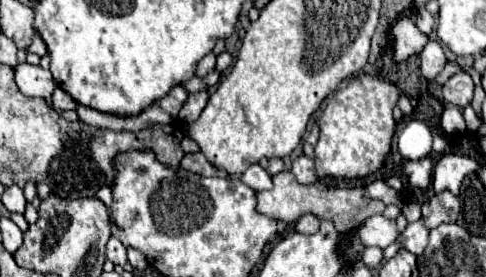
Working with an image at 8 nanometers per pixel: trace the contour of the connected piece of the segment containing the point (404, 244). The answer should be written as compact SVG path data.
M423 221L409 223L407 229L403 233L399 233L397 241L385 249L383 257L391 259L393 255L397 255L397 251L409 251L413 255L421 255L423 249L427 247L427 237L429 237L429 231L425 229Z

